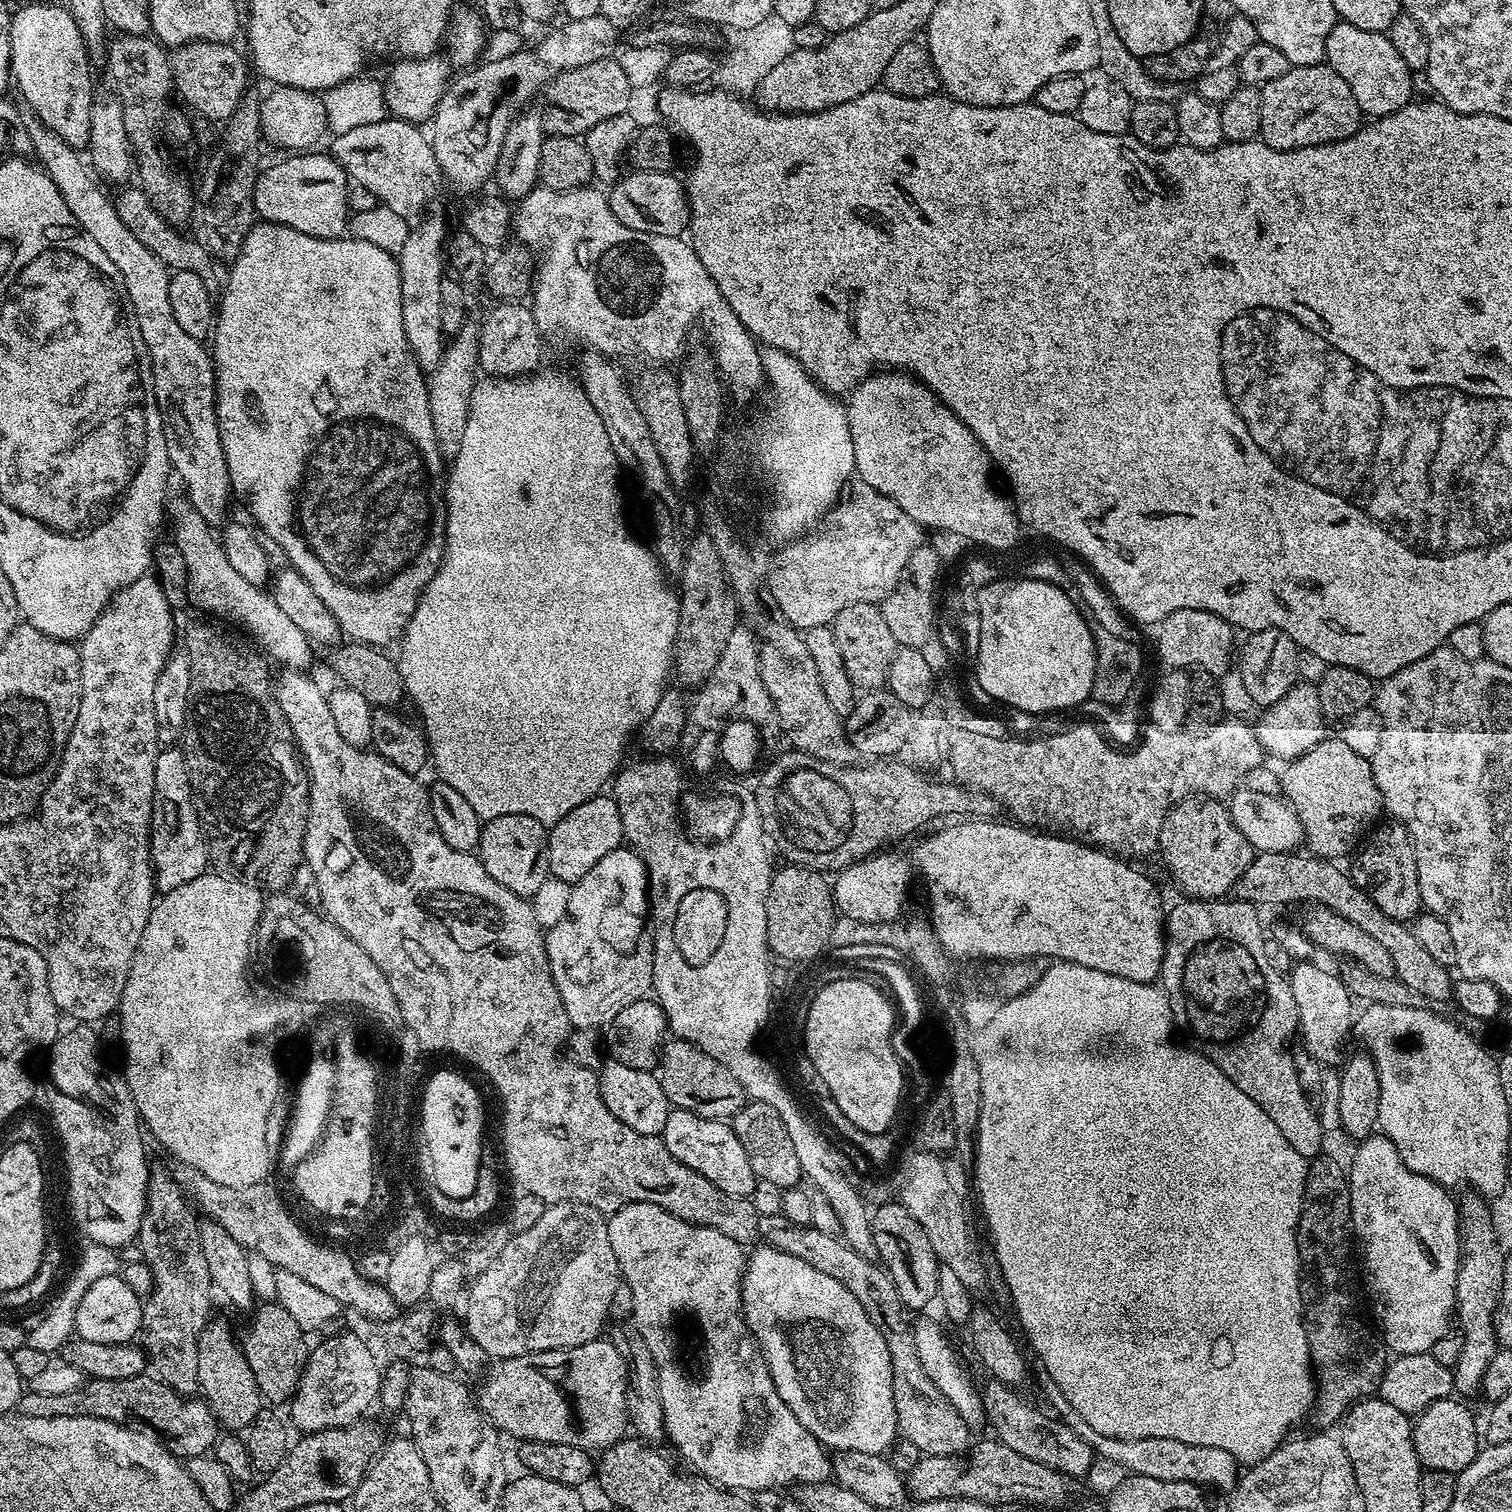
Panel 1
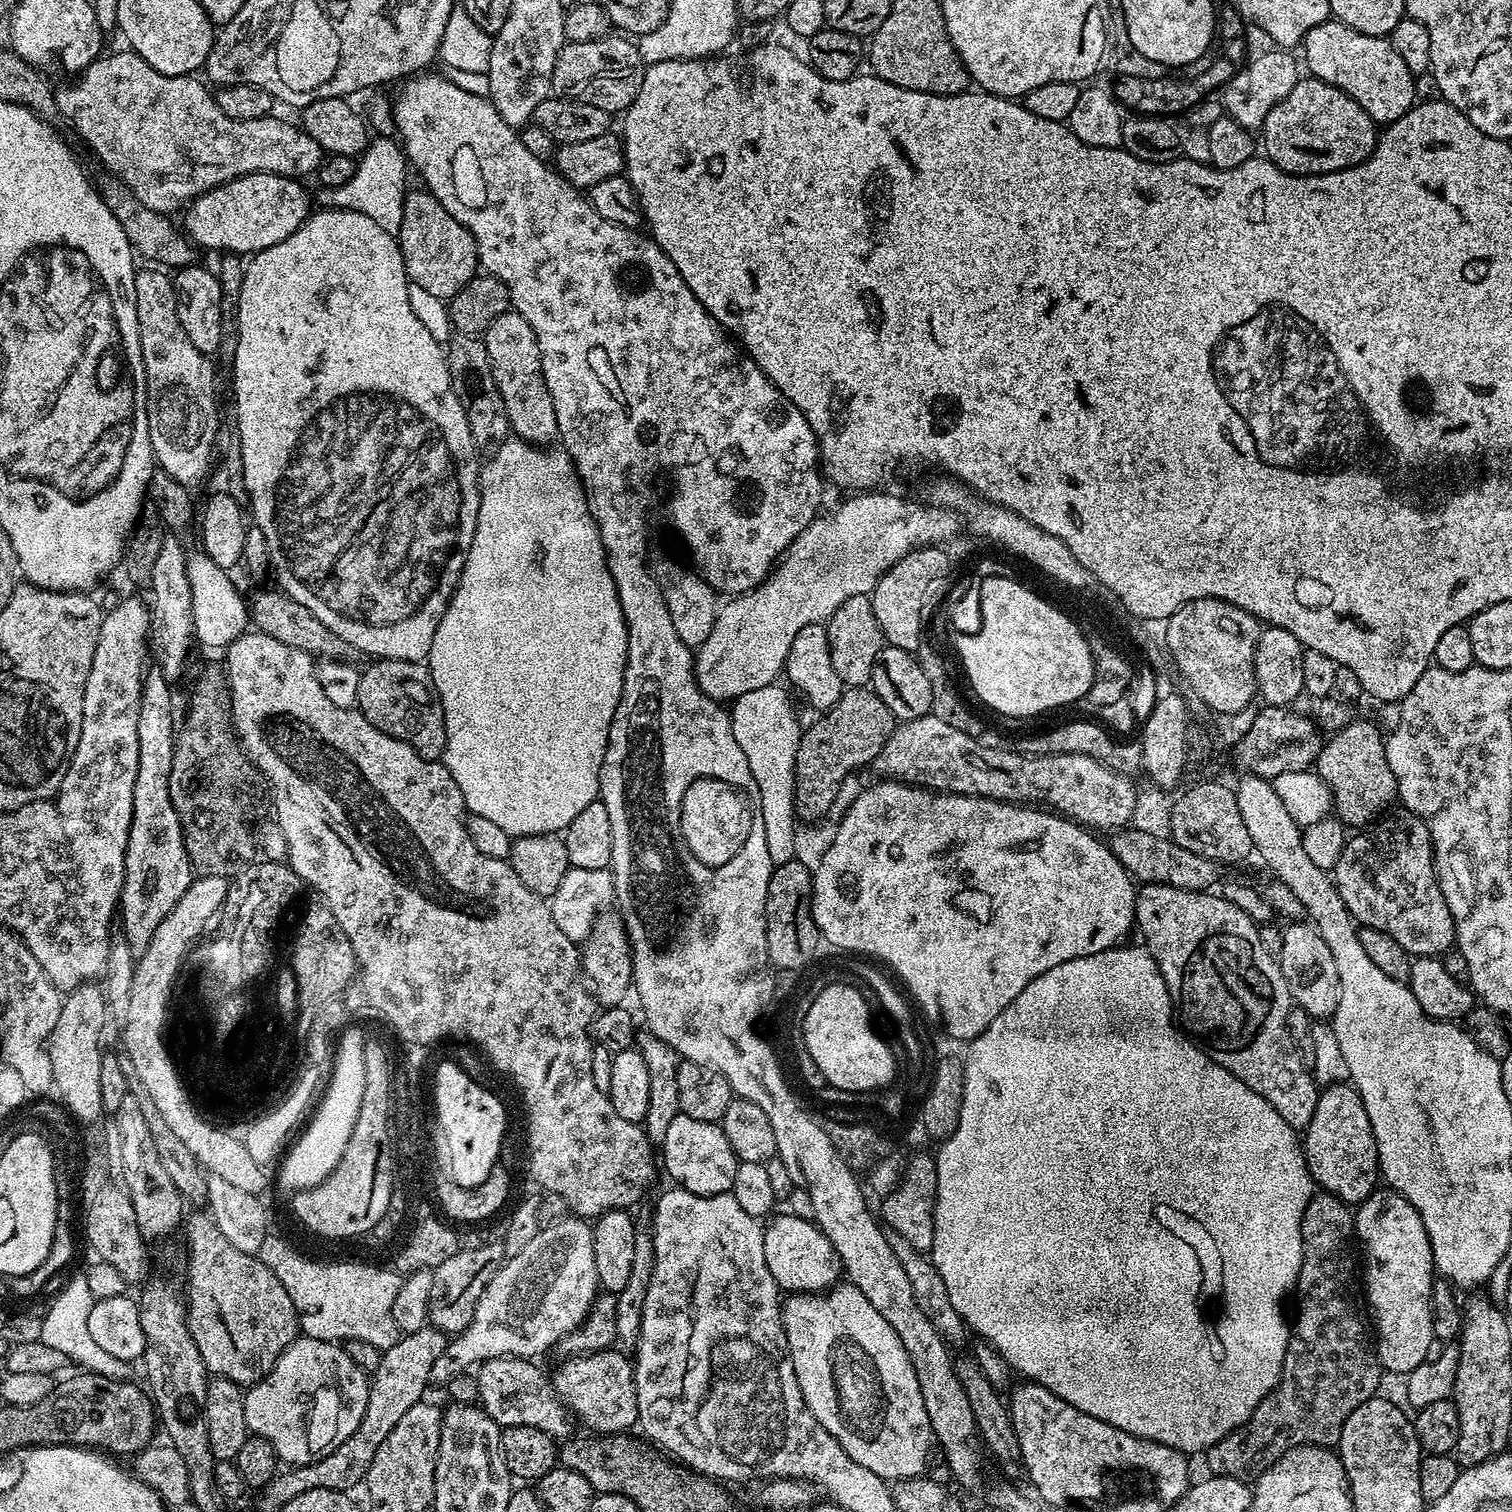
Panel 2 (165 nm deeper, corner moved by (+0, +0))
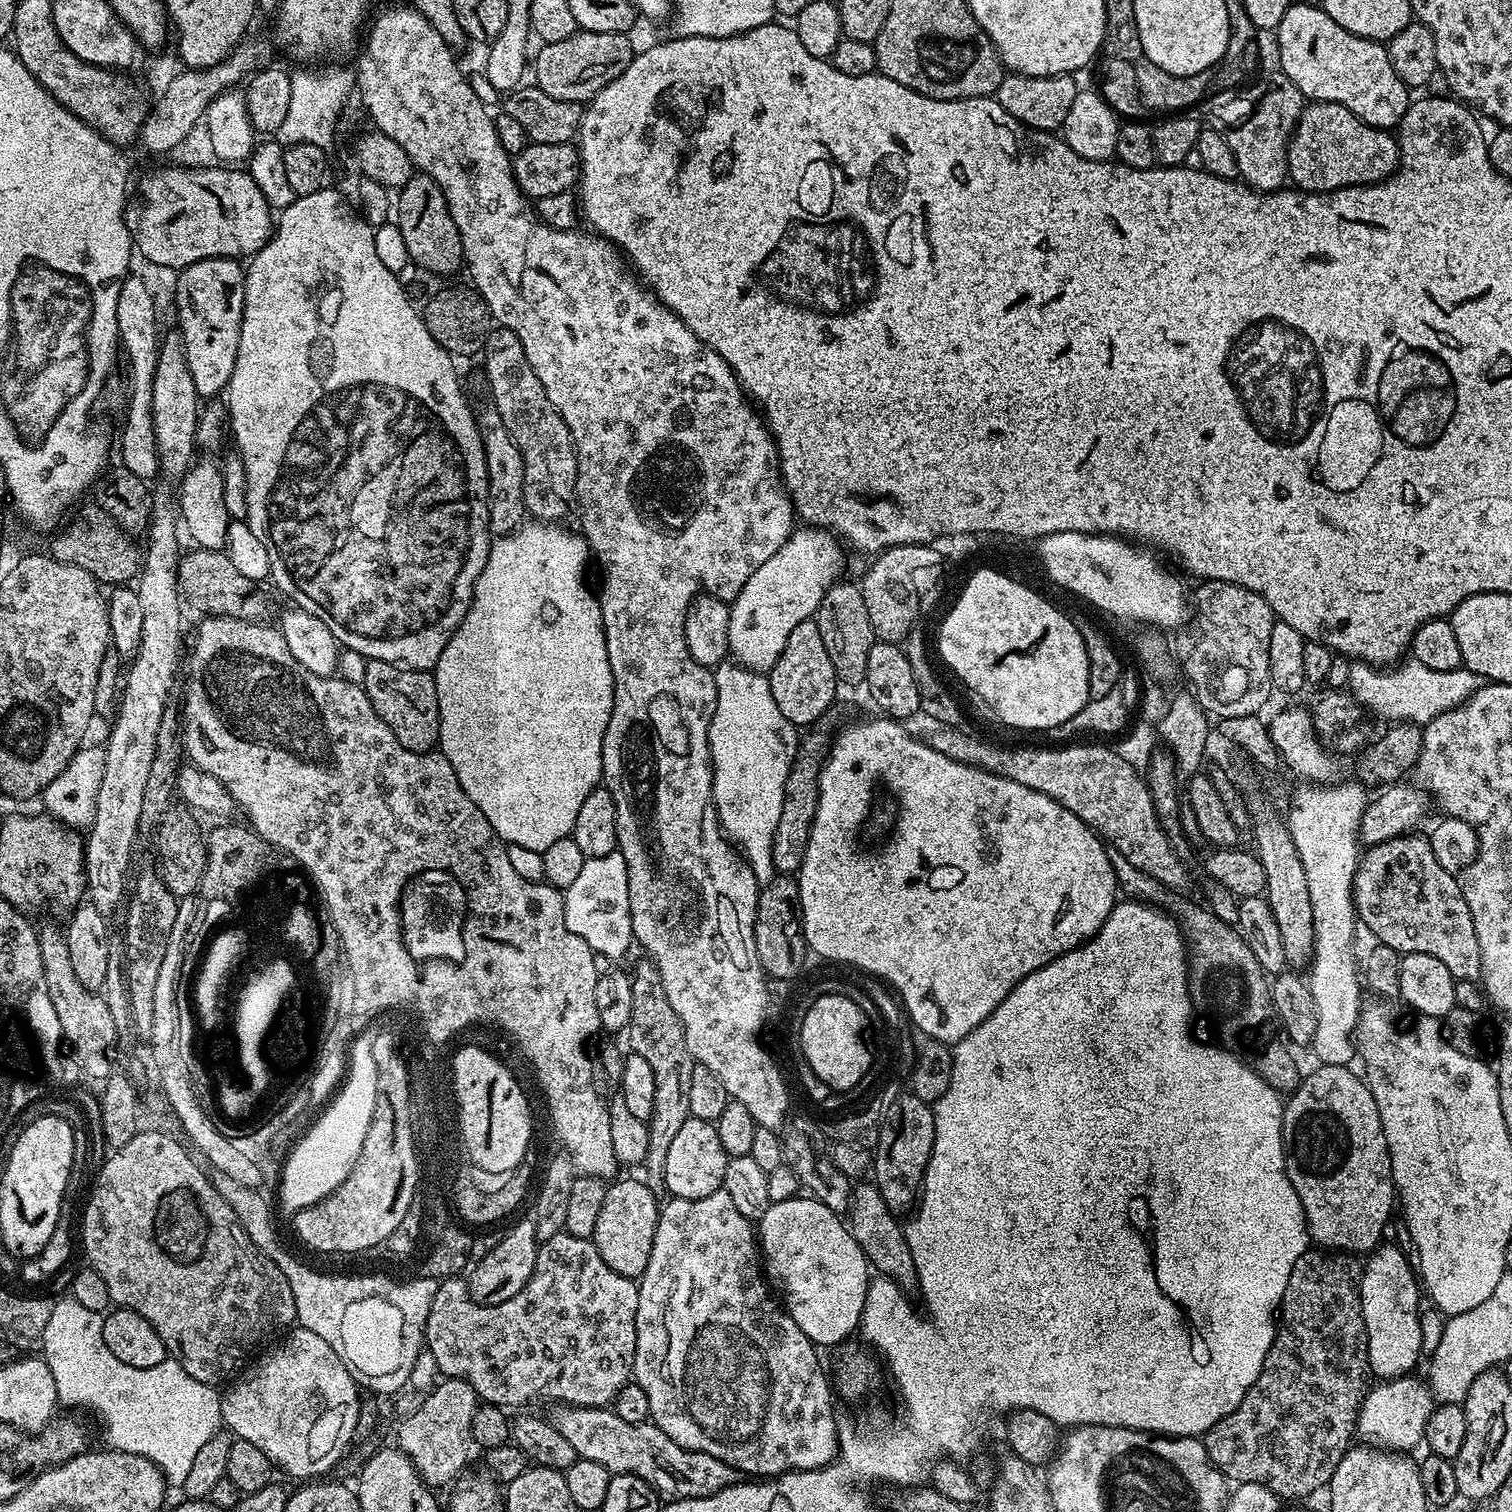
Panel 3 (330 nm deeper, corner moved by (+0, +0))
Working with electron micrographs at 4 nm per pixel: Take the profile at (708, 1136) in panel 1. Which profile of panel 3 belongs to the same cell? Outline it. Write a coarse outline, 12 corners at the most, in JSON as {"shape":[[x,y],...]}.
{"shape":[[711,1120],[682,1122],[666,1153],[677,1200],[721,1191],[729,1157]]}

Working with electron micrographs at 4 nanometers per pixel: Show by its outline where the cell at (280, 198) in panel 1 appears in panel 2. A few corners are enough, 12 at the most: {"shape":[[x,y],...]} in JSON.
{"shape":[[234,178],[183,209],[200,250],[240,258],[308,219],[299,179]]}

